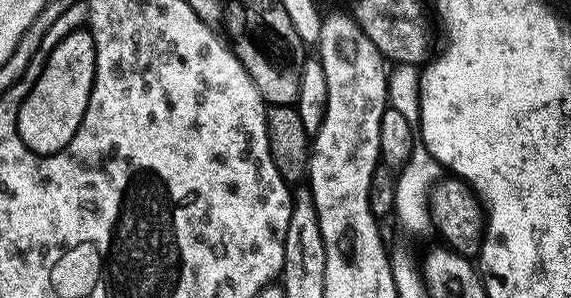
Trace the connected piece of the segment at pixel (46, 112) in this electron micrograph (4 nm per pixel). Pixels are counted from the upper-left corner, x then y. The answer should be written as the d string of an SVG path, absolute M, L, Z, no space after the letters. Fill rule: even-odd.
M90 29L75 30L67 34L47 54L43 71L35 78L31 91L22 95L17 116L17 128L21 140L40 156L61 152L73 140L85 108L89 104L91 89L95 83L95 41Z

